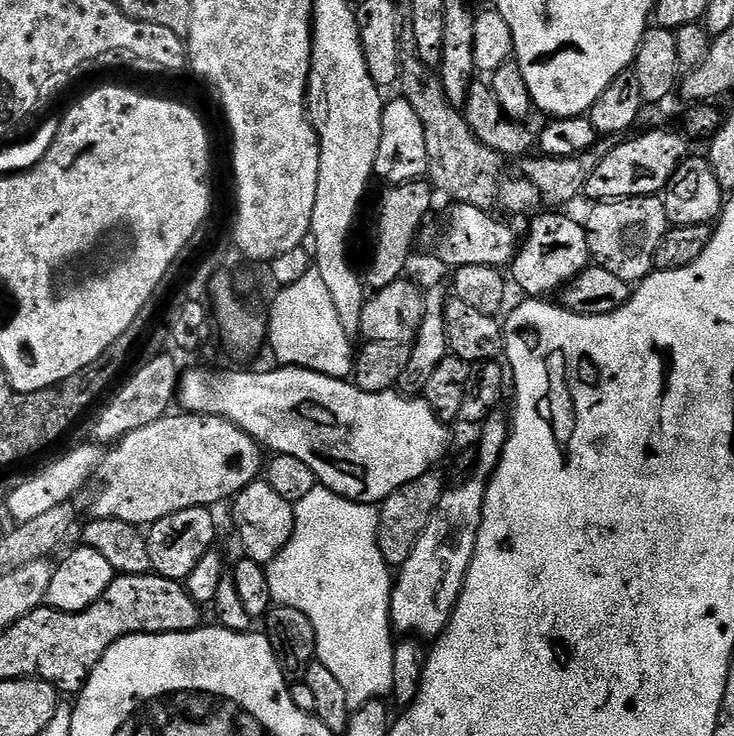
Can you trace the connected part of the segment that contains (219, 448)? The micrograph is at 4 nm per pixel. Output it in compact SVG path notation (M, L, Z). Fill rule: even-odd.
M165 414L150 426L126 434L115 445L112 453L105 455L100 462L98 481L100 489L92 500L93 520L121 520L137 526L151 526L178 510L216 506L219 500L235 497L248 484L261 475L261 445L250 434L234 426L221 416L198 416L195 414Z

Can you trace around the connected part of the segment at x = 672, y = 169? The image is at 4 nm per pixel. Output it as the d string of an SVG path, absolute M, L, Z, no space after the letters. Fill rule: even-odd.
M656 128L653 132L642 133L641 136L633 135L631 138L621 139L621 144L613 146L606 158L602 158L598 166L594 166L594 174L590 174L583 195L589 196L589 201L592 202L625 200L631 196L660 196L690 152L685 133L680 132Z

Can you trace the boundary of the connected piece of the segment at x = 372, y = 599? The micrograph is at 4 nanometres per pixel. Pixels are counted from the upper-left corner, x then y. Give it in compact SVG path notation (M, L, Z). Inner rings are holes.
M317 486L294 504L294 534L288 545L267 565L273 605L293 608L306 614L316 635L315 659L338 678L338 686L348 699L349 709L355 710L372 700L387 697L394 686L394 650L392 627L393 569L382 558L376 541L380 525L380 509L374 504L347 500L330 489Z

